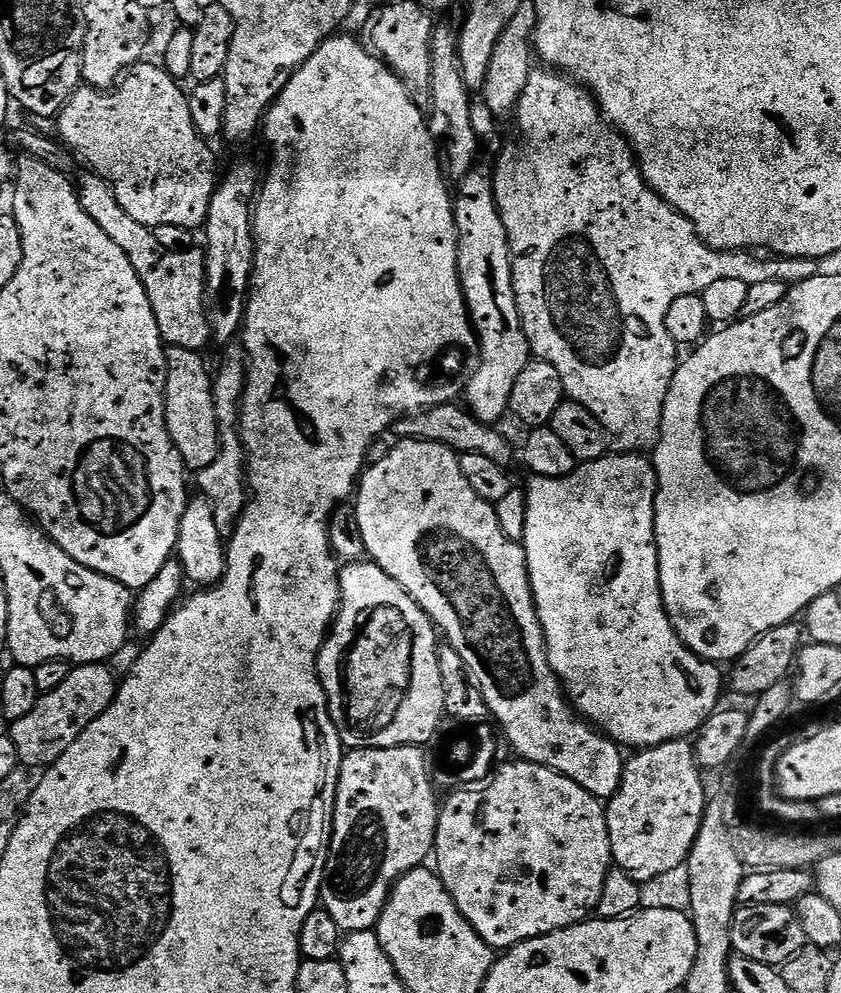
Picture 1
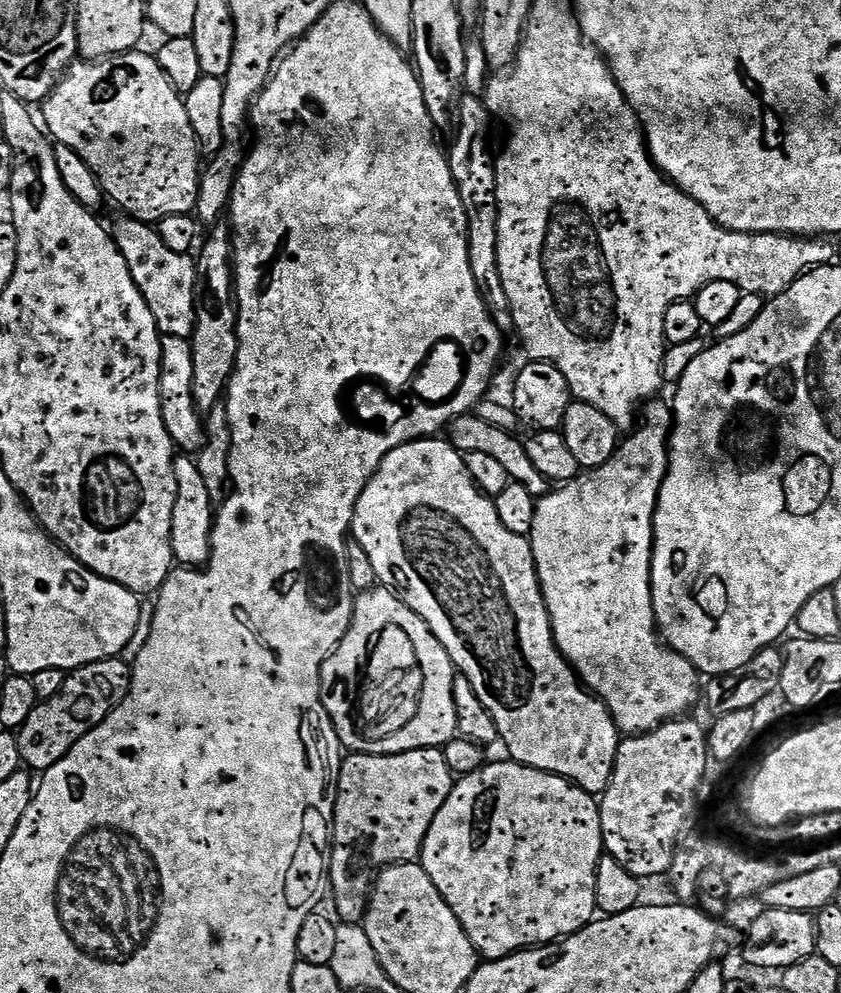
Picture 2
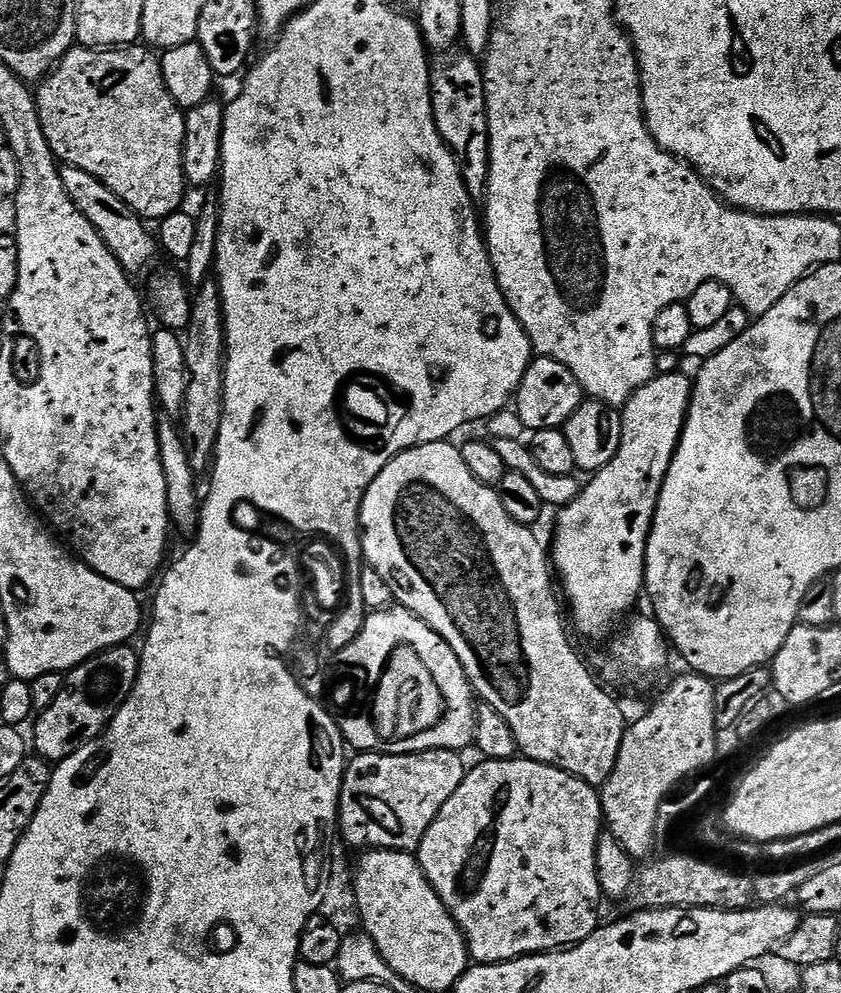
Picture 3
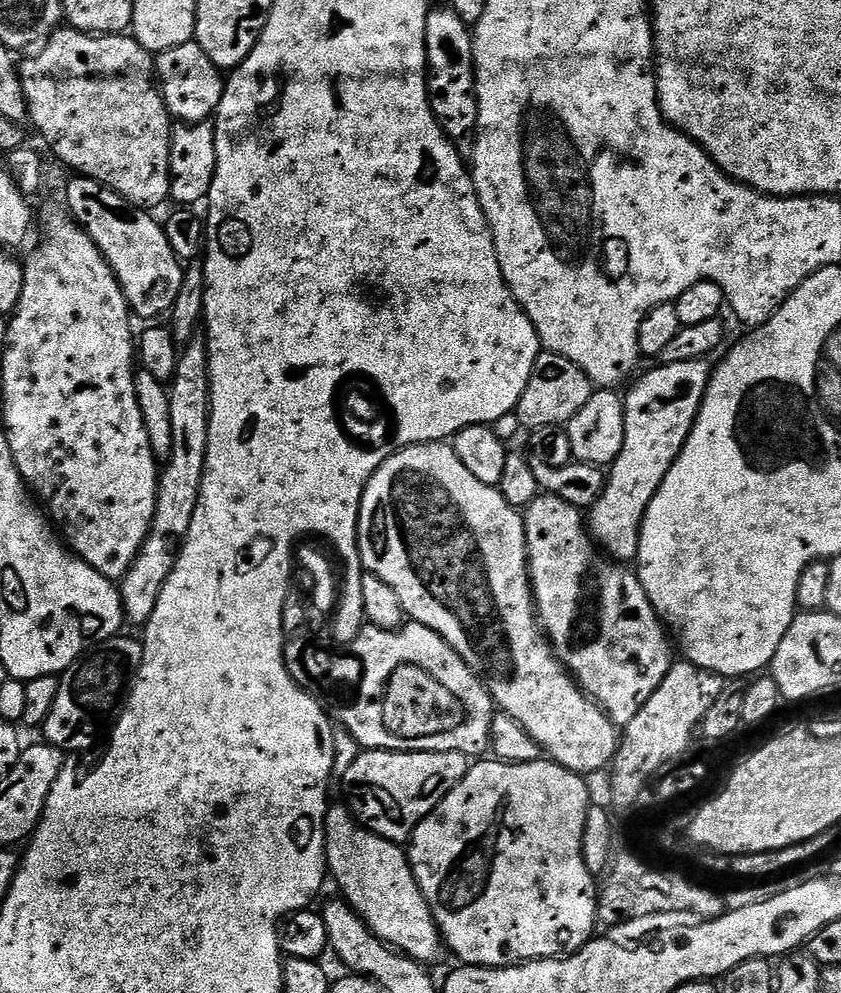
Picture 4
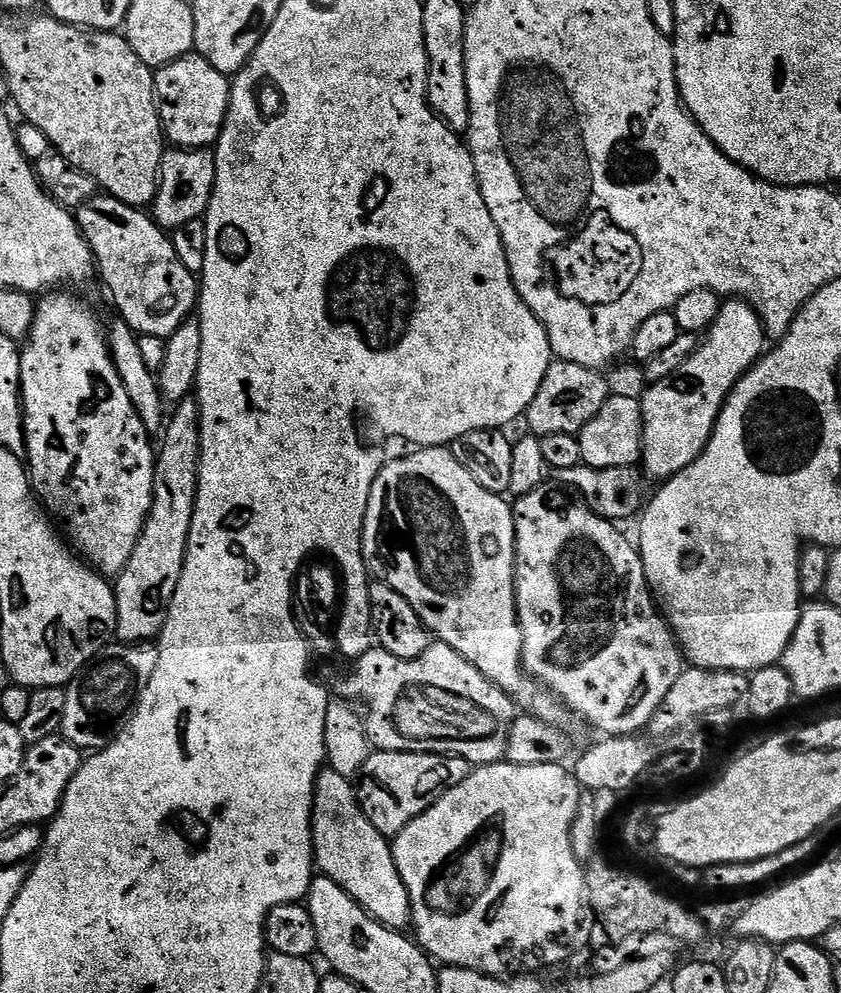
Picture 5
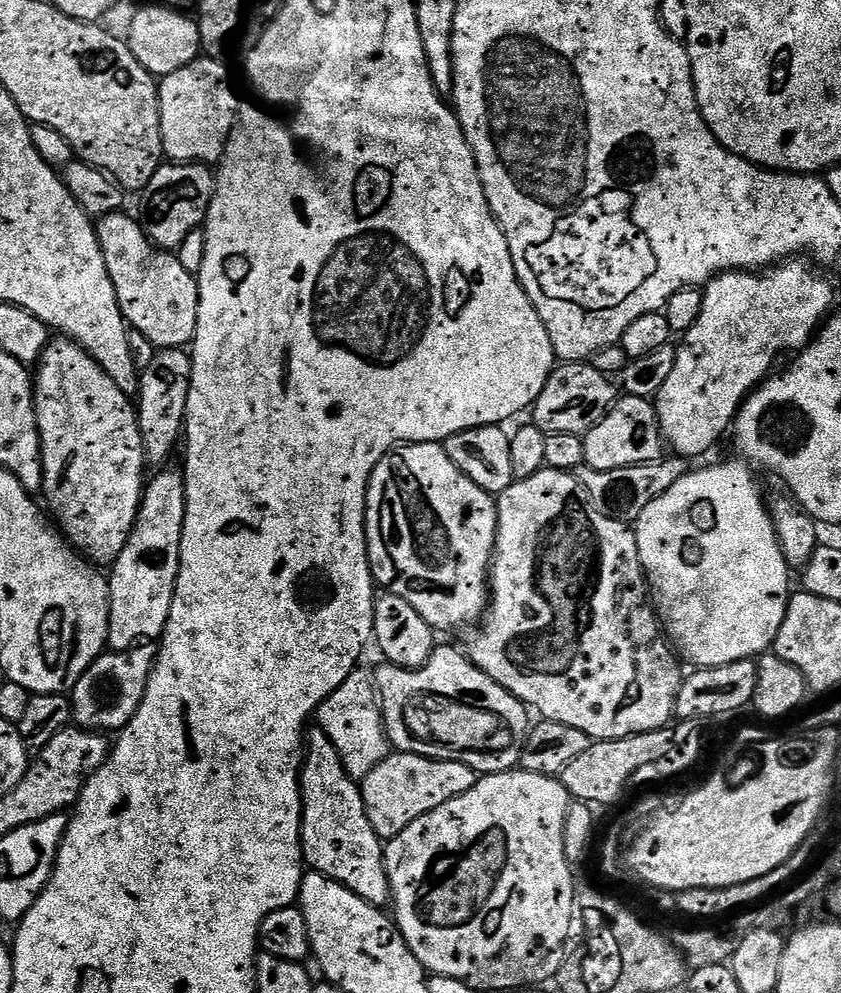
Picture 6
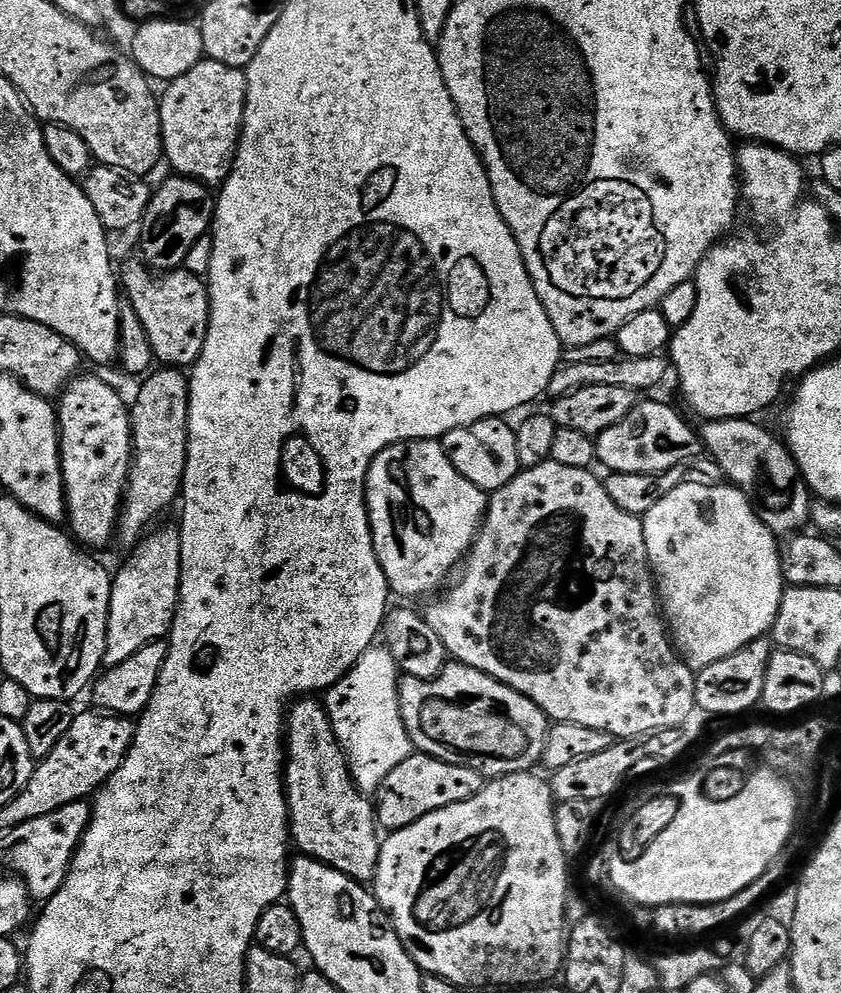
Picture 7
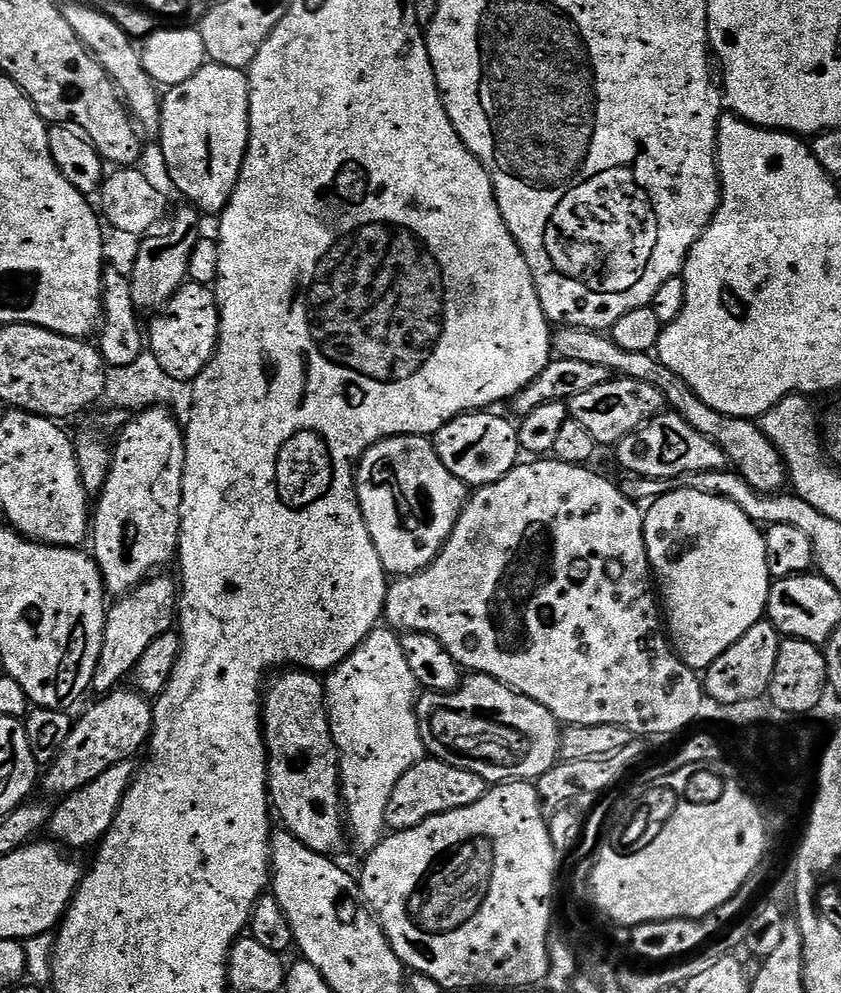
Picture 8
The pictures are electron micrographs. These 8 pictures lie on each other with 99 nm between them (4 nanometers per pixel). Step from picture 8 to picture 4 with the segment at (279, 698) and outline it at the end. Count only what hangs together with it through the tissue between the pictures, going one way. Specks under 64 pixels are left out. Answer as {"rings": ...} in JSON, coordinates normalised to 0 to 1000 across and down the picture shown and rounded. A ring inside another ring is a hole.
{"rings":[[[396,809],[385,825],[385,860],[394,885],[396,882],[401,892],[409,897],[407,902],[414,913],[432,926],[433,932],[451,947],[486,963],[489,967],[510,969],[509,967],[516,966],[522,961],[523,955],[526,959],[526,944],[511,912],[492,884],[484,857],[472,847],[460,846],[439,838],[423,828],[423,823],[408,809],[404,810]]]}

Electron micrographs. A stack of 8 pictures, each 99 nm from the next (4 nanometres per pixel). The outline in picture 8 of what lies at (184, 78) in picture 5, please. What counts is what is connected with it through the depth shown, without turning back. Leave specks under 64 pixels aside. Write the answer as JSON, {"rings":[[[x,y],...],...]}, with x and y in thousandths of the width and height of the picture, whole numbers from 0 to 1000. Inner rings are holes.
{"rings":[[[245,62],[221,83],[203,86],[194,94],[190,153],[206,187],[239,215],[260,216],[273,203],[293,159],[296,135],[297,91],[287,69]]]}

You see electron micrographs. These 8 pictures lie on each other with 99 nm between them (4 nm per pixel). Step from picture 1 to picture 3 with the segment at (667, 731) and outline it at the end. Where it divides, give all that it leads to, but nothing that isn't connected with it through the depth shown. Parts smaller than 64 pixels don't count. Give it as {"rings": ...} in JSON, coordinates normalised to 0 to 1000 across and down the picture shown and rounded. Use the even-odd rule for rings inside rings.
{"rings":[[[809,375],[785,378],[776,378],[773,385],[763,388],[741,407],[737,415],[740,445],[735,449],[735,457],[730,457],[730,461],[721,465],[721,469],[703,476],[700,483],[704,484],[696,486],[683,506],[665,513],[662,519],[666,521],[661,524],[656,552],[654,548],[654,568],[665,587],[666,584],[671,587],[671,596],[675,599],[675,608],[680,611],[679,631],[685,631],[694,640],[722,641],[729,635],[728,627],[741,616],[750,617],[756,603],[760,600],[762,603],[763,600],[766,563],[771,553],[771,539],[775,537],[775,523],[780,517],[790,482],[797,473],[797,465],[801,461],[813,432],[813,422],[818,420],[818,406],[823,403],[824,384],[819,380],[817,383]]]}

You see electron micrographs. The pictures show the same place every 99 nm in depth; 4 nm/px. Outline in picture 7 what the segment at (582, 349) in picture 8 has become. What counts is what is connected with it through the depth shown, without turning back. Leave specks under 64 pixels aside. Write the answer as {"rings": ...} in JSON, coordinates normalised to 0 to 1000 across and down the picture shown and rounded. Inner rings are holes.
{"rings":[[[894,421],[839,423],[831,428],[830,438],[836,454],[861,474],[861,483],[887,497],[899,520],[923,541],[937,542],[962,527],[968,501],[936,448],[899,425]]]}

